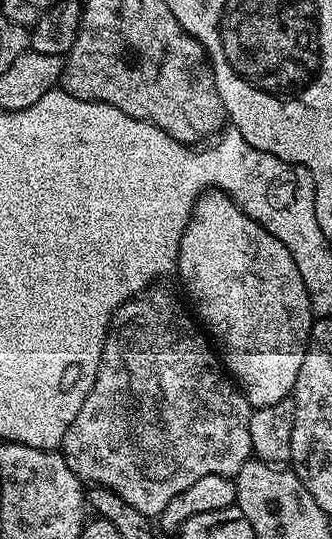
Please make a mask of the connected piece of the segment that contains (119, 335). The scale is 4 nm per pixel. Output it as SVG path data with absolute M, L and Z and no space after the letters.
M162 286L147 288L145 292L138 293L130 300L125 300L114 311L114 317L110 320L110 328L106 331L106 341L102 347L102 361L98 367L96 382L92 386L88 398L84 398L84 406L80 406L80 414L76 414L72 426L68 426L60 445L62 456L68 462L71 470L78 475L79 480L87 485L107 488L120 494L120 498L124 498L124 502L136 506L136 510L140 510L140 514L151 518L161 517L164 506L168 502L172 502L172 498L176 498L176 494L180 494L180 490L188 490L188 486L192 486L192 482L205 478L208 474L237 477L238 471L252 456L250 450L252 438L248 434L252 409L245 396L242 395L242 389L224 371L211 341L204 335L203 329L196 323L195 317L188 311L187 305L181 299L178 301L172 293L165 292L164 289L158 287Z

